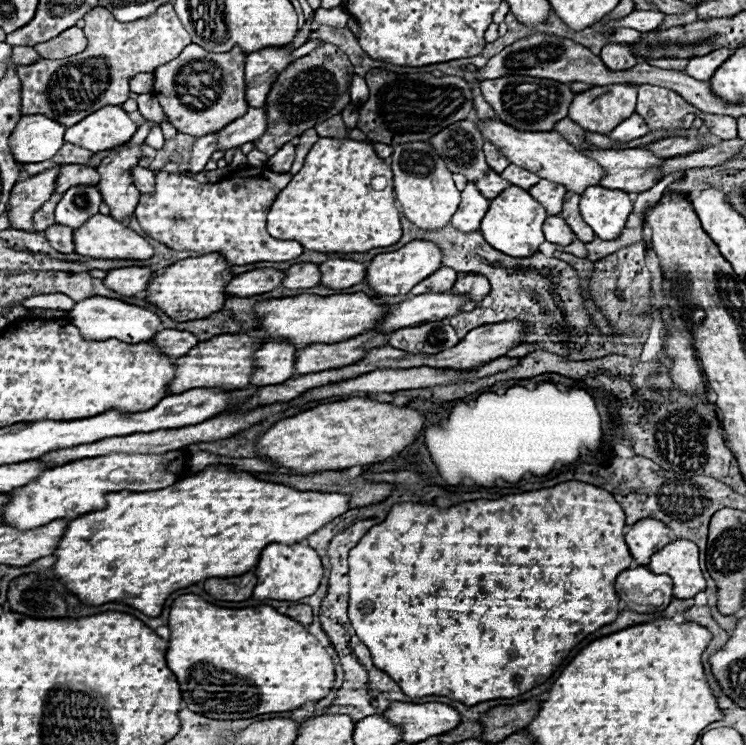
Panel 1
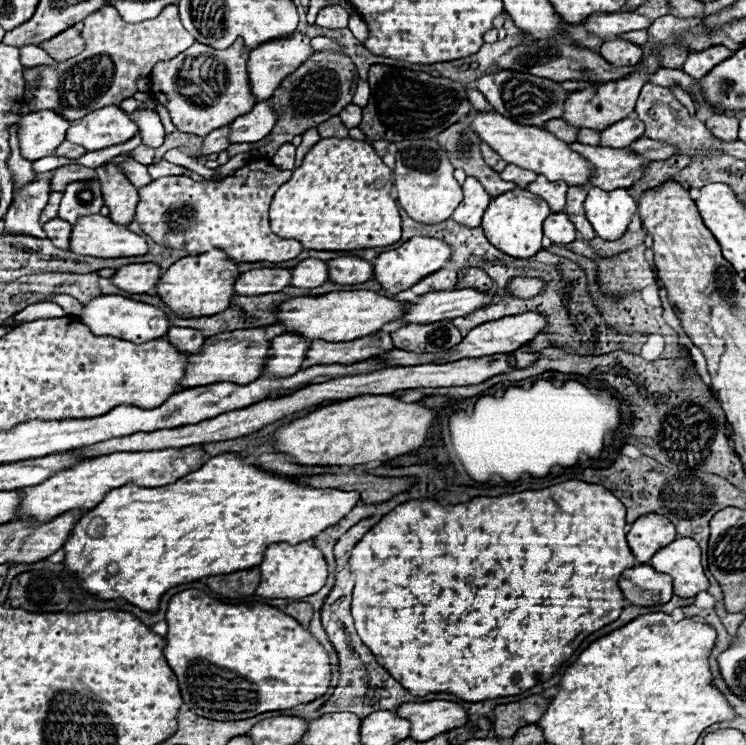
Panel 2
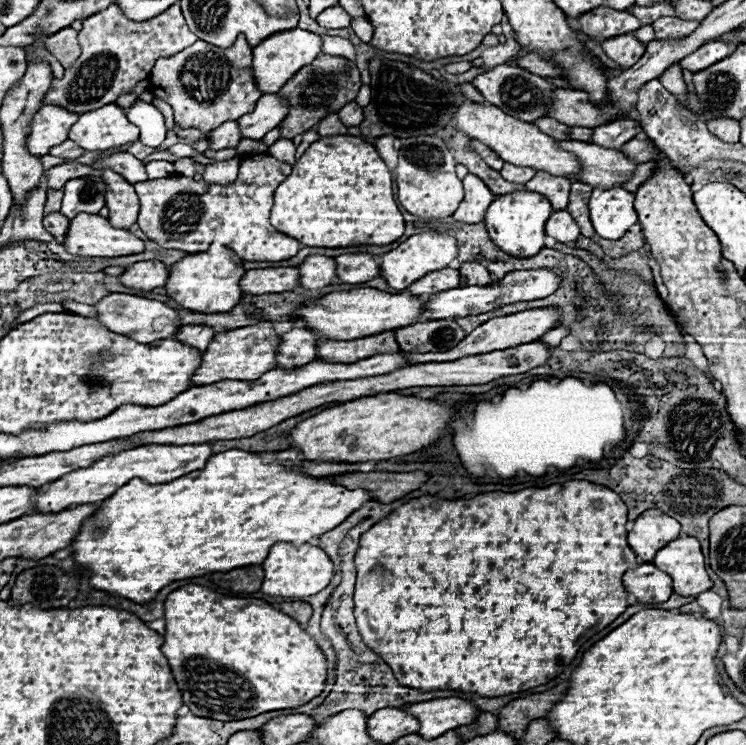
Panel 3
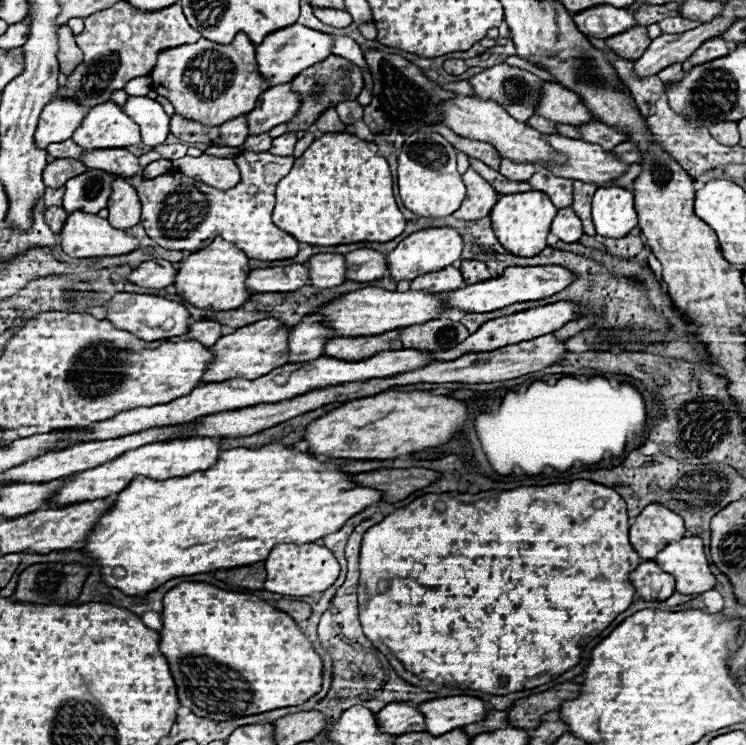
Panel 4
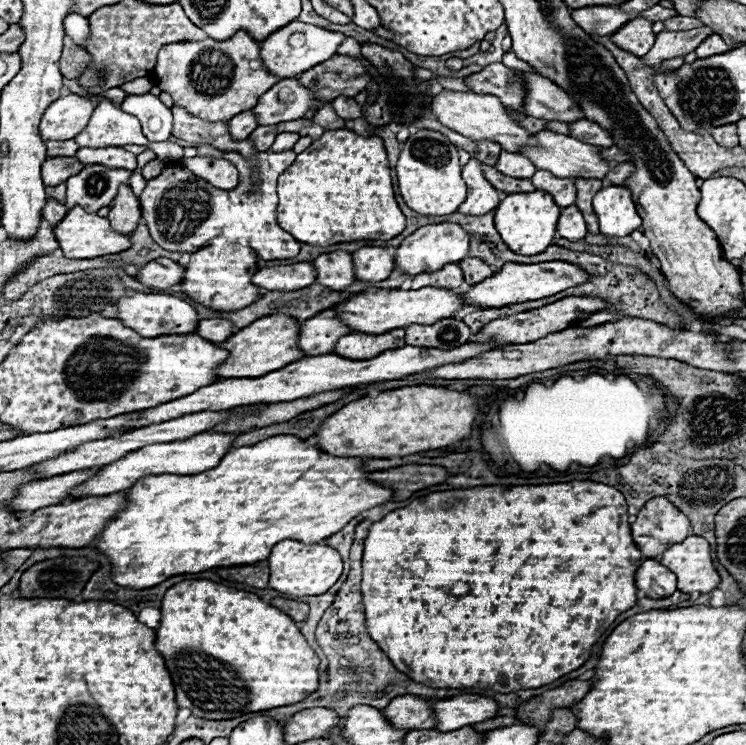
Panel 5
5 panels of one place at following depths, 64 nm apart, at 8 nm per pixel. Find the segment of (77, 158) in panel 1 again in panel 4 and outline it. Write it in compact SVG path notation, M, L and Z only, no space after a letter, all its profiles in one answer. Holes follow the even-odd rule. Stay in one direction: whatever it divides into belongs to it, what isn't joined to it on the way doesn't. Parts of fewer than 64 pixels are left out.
M64 140L58 144L48 144L46 152L54 158L80 158L82 148L78 144L74 144L72 140Z

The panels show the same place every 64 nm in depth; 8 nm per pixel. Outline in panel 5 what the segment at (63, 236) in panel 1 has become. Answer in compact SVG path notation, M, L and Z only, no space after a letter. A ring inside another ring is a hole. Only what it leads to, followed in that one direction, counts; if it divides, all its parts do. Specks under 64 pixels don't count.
M46 200L46 206L44 206L44 212L42 212L42 216L52 224L52 226L56 226L62 218L64 218L64 212L68 212L68 208L64 206L64 204L60 204L60 202L56 202L56 200Z

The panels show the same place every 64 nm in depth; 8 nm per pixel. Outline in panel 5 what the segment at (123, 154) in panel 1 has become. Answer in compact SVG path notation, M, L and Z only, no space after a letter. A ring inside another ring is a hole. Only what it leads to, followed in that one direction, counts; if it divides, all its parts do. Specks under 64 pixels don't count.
M130 186L120 188L118 196L110 204L108 220L112 228L124 236L130 236L140 222L140 202L132 194Z

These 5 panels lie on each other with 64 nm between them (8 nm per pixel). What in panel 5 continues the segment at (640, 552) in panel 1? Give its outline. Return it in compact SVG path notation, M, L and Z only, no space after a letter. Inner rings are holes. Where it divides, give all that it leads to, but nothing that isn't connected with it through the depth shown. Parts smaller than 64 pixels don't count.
M656 496L644 504L632 524L632 536L644 558L658 558L668 546L682 542L692 532L692 524L666 496Z

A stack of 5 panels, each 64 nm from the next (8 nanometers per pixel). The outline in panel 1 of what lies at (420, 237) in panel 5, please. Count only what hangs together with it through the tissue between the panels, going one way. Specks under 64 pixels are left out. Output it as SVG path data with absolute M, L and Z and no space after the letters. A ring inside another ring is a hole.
M412 240L396 252L378 254L368 266L366 280L378 294L398 296L398 294L408 294L420 280L428 278L440 266L442 266L442 250L438 244L428 242L428 240Z

